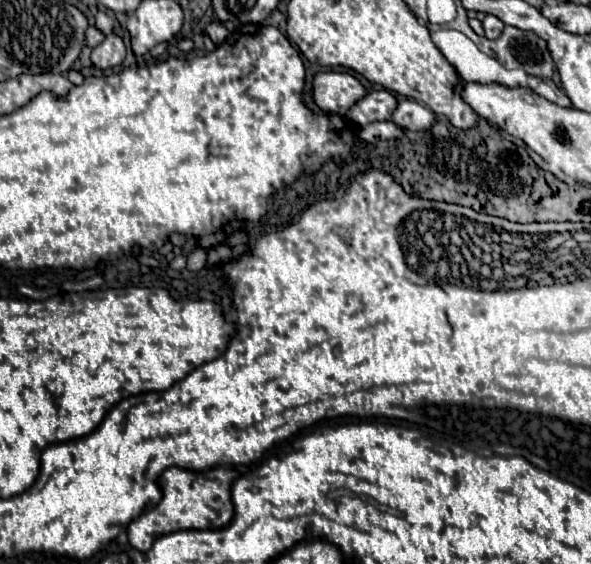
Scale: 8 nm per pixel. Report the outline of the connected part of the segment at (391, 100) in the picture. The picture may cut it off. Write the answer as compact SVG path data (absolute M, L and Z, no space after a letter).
M389 90L369 92L357 106L347 112L347 118L359 126L371 124L375 120L391 120L393 110L397 108L397 98Z

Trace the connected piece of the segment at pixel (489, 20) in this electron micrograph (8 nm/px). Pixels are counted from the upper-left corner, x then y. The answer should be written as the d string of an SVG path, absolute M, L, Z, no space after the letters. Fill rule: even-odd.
M485 16L485 20L483 20L483 28L485 28L485 36L487 38L499 38L501 36L501 32L503 32L503 22L497 18L497 16Z

